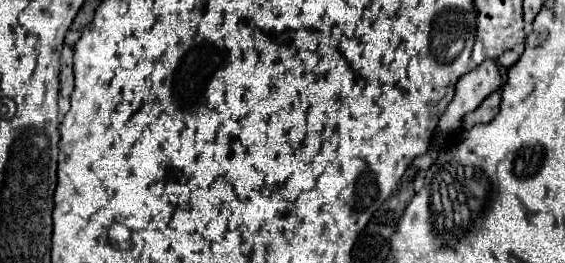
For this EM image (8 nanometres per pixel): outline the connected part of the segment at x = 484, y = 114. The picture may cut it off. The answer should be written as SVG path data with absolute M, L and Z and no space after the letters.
M501 91L489 95L483 105L479 105L473 113L465 115L463 119L463 129L471 129L473 125L479 125L479 123L489 123L491 119L497 117L499 113L499 103L501 103Z

